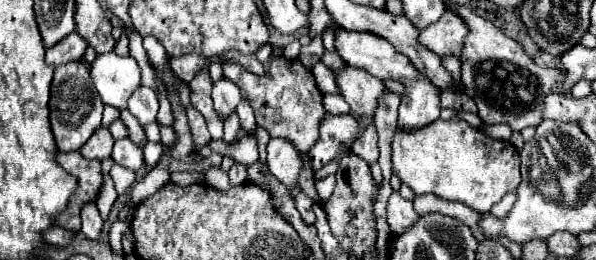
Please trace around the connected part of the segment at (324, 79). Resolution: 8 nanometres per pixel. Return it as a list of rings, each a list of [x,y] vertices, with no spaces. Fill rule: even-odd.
[[[316,63],[314,67],[312,67],[312,75],[314,75],[314,79],[316,79],[316,83],[318,83],[318,89],[322,91],[322,93],[338,93],[338,87],[334,87],[334,73],[332,73],[332,69],[328,69],[324,63]]]

